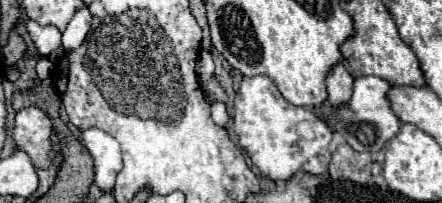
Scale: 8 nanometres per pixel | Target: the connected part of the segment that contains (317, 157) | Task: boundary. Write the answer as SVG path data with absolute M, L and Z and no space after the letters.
M243 77L233 109L233 127L239 137L239 145L249 153L251 161L265 177L273 181L287 181L301 169L313 175L327 171L331 159L331 129L311 109L295 107L285 101L271 79Z

